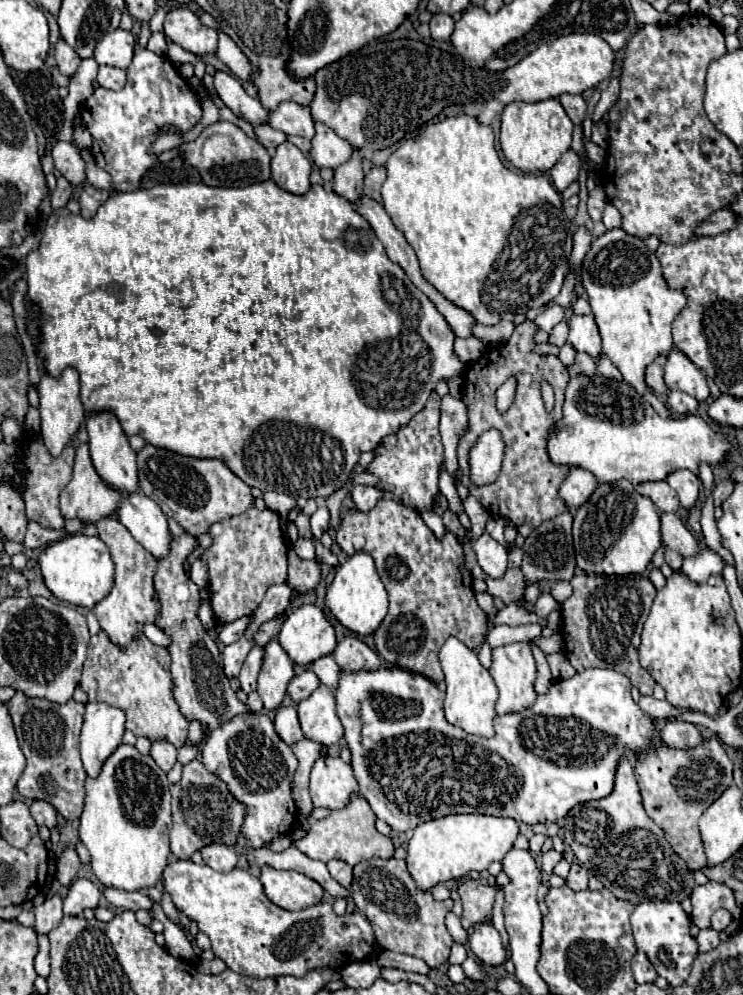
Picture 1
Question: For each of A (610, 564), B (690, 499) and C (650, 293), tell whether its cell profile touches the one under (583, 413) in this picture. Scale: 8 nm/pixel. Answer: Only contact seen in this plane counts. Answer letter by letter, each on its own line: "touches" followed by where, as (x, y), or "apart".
A: touches (619, 479)
B: touches (681, 468)
C: touches (645, 400)

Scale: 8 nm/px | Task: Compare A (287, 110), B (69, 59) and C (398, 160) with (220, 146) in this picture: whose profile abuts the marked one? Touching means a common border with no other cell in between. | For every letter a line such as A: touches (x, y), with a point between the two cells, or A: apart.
A: apart
B: apart
C: apart

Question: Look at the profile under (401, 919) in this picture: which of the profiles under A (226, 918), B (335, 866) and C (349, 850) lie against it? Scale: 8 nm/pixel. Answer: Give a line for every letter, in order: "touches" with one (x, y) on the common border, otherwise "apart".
A: touches (371, 926)
B: touches (352, 878)
C: touches (372, 859)

